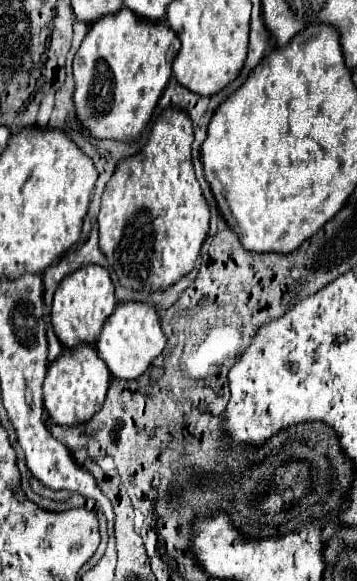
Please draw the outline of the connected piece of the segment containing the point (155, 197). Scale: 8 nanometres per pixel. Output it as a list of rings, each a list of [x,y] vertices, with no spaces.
[[[167,108],[151,126],[141,152],[119,160],[99,210],[99,248],[119,282],[139,292],[175,284],[193,270],[209,230],[209,206],[193,172],[193,128],[187,112]]]

